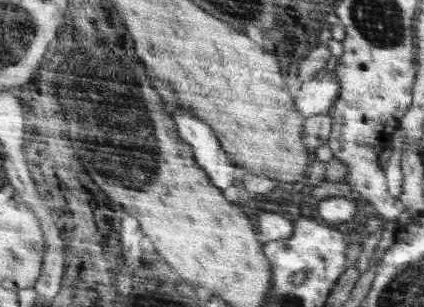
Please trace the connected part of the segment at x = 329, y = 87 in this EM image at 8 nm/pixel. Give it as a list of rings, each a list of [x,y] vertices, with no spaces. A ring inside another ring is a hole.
[[[322,69],[310,81],[301,83],[295,103],[298,104],[299,113],[308,118],[327,113],[338,95],[340,88],[336,74],[332,70]]]

